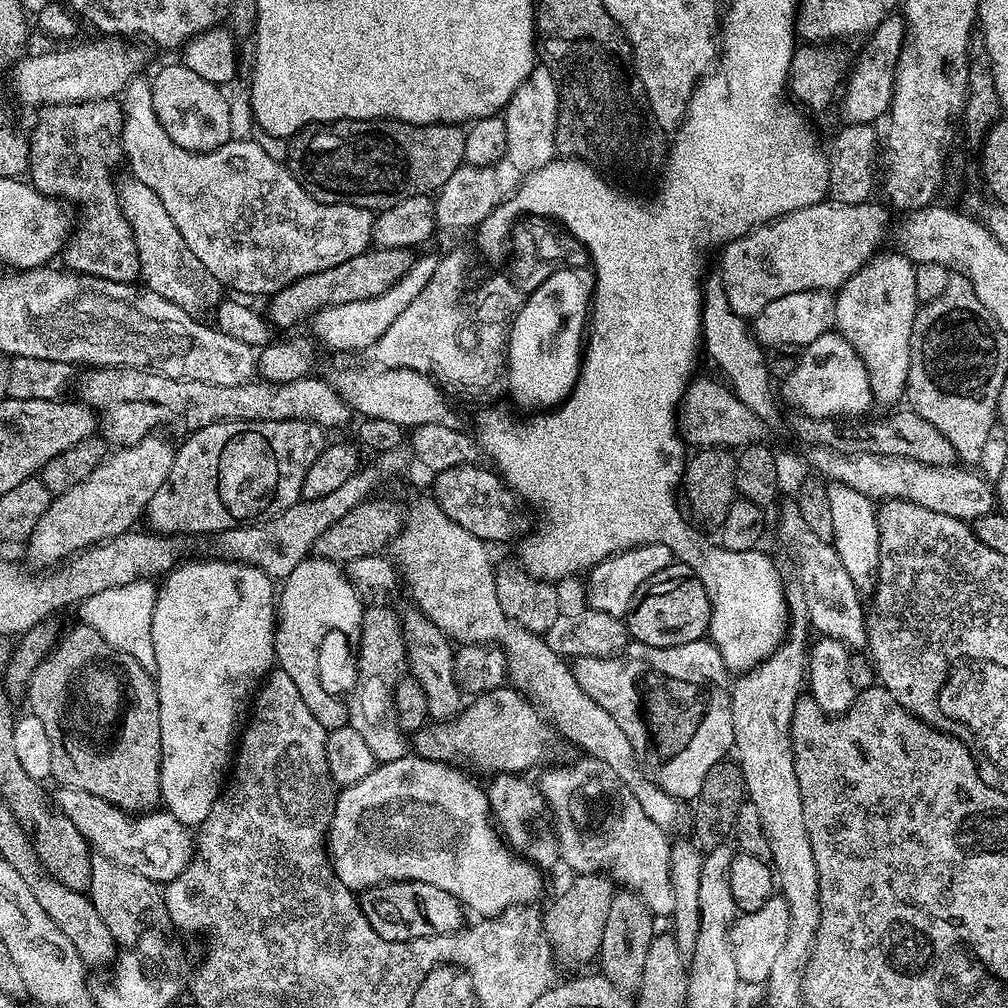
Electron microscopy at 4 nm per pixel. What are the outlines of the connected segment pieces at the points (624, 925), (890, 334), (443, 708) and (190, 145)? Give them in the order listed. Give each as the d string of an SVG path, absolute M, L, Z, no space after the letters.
M620 890L610 902L610 915L606 918L606 930L602 930L602 946L598 957L599 975L629 994L635 993L642 982L642 970L646 963L646 950L654 935L654 917L648 904L636 892Z
M881 251L867 260L834 296L835 331L844 336L860 356L877 405L896 404L905 399L912 331L918 307L914 290L916 265L903 251L895 251Z
M408 606L405 612L399 613L399 617L400 629L404 632L406 668L411 679L417 680L426 694L429 717L433 721L453 719L462 707L462 689L456 682L453 645L444 631L422 615L419 608Z
M183 62L168 64L156 77L151 77L154 114L162 122L162 130L178 146L191 152L212 152L233 135L232 108L223 96L221 85L206 82L202 74L194 74Z

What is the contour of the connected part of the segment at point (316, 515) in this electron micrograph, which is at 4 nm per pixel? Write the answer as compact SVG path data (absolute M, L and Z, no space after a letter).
M361 467L353 476L346 478L346 482L338 486L338 490L326 494L326 498L317 500L301 498L297 504L290 506L290 510L271 516L269 520L261 524L251 524L245 528L231 528L225 532L213 532L210 536L212 548L216 551L213 553L222 560L234 560L238 564L254 566L273 578L288 576L290 570L298 566L298 562L308 559L321 534L330 530L330 526L338 522L338 518L350 514L359 504L363 504L375 493L372 491L376 488L376 479L379 476L378 469Z

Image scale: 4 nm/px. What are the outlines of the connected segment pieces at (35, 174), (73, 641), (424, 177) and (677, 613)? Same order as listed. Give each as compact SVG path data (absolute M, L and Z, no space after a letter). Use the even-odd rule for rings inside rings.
M119 99L106 100L88 100L79 104L48 104L39 109L40 117L36 120L36 125L30 131L30 143L28 152L30 155L30 182L37 188L43 196L51 196L61 202L69 202L73 200L74 203L80 204L80 225L75 225L74 231L69 235L63 249L62 249L62 264L65 269L73 272L80 272L83 276L97 276L98 278L106 278L110 282L122 282L123 284L130 284L140 280L140 263L138 262L138 246L134 242L134 234L130 222L122 214L120 209L120 197L118 195L117 185L112 184L112 167L116 163L121 163L122 149L120 146L120 131L124 125L124 110Z
M83 622L77 623L77 628L72 628L68 633L61 635L52 647L52 651L44 657L35 670L32 671L32 677L28 679L26 697L31 715L37 716L50 738L50 750L54 750L54 766L52 767L51 779L57 780L57 785L65 788L77 788L86 790L86 794L94 794L106 802L118 805L123 812L129 814L143 814L151 812L161 803L160 798L160 763L162 762L162 722L160 721L160 711L158 710L158 690L153 673L147 672L130 654L122 654L122 650L114 650L98 630L94 630L92 625Z
M335 120L333 124L314 124L297 132L287 141L288 157L286 163L294 174L294 178L306 191L319 200L321 204L349 204L359 208L383 210L402 202L406 198L415 196L428 196L440 191L442 185L464 164L464 151L466 150L465 129L458 124L403 124L400 120Z
M673 562L666 570L658 570L638 590L626 617L629 637L645 649L682 646L686 642L703 640L708 636L712 617L712 603L706 594L706 586L694 574L690 566Z

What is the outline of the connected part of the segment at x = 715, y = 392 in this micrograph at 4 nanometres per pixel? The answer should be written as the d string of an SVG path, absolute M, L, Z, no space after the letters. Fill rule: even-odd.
M693 379L688 389L684 391L684 398L678 409L678 431L689 445L697 444L697 449L726 448L729 450L743 450L751 444L759 444L765 439L766 425L758 418L758 414L751 412L732 391L727 383L716 380Z

